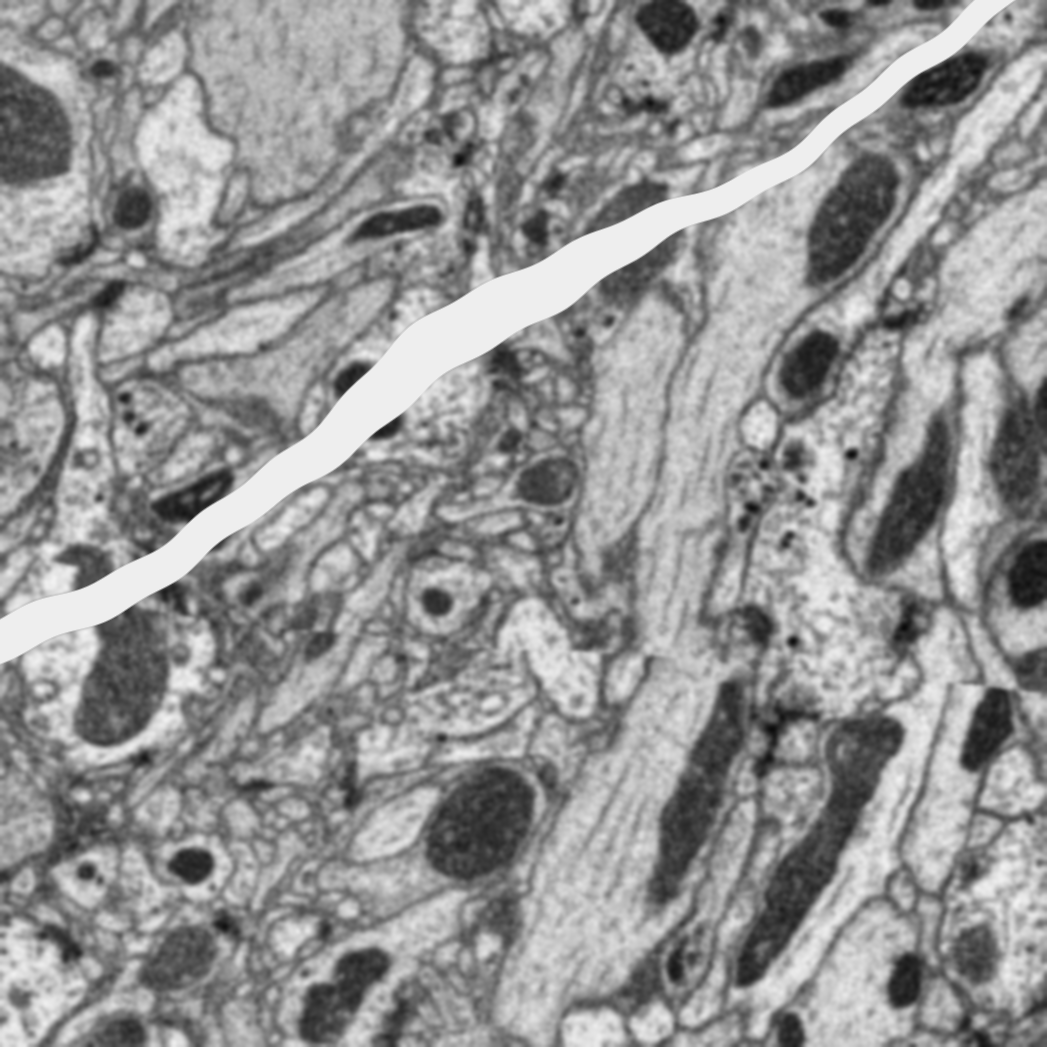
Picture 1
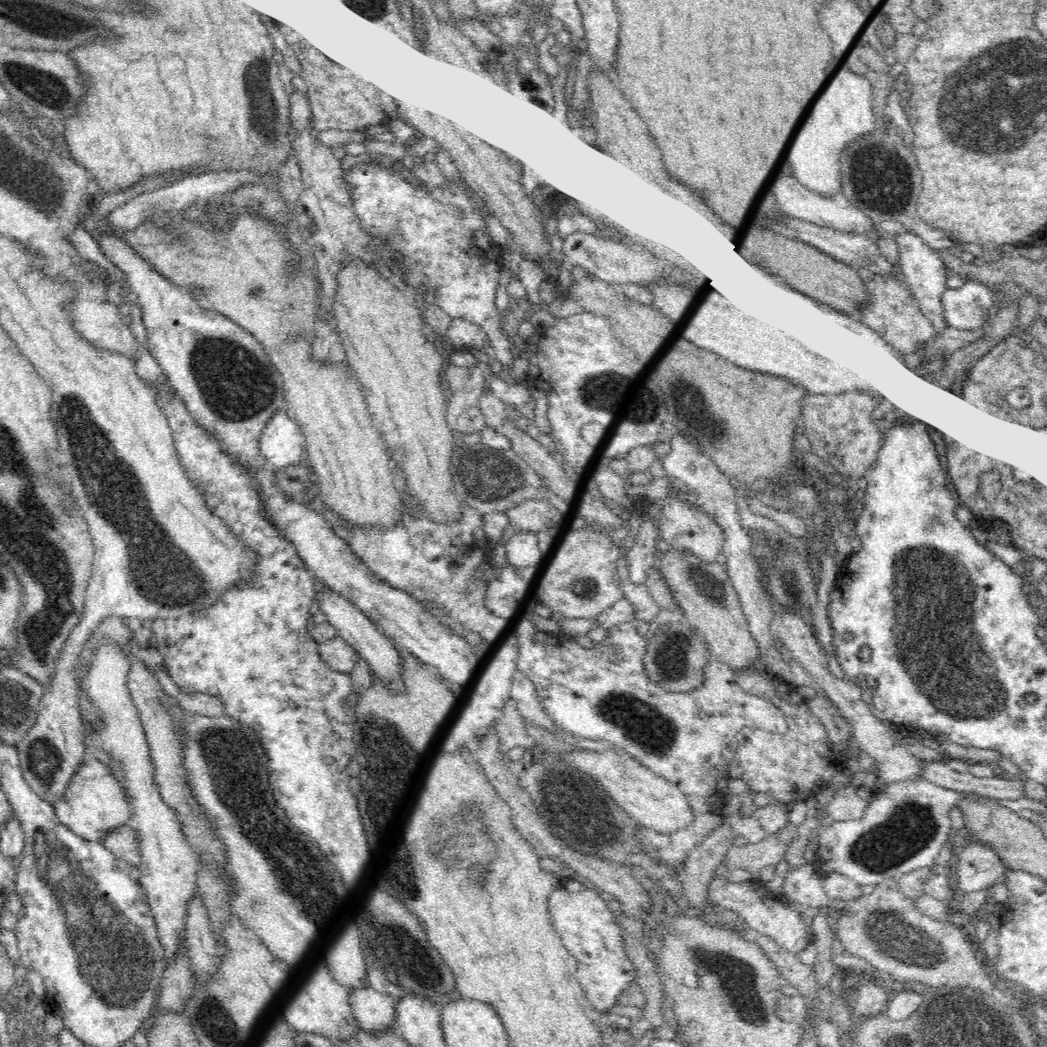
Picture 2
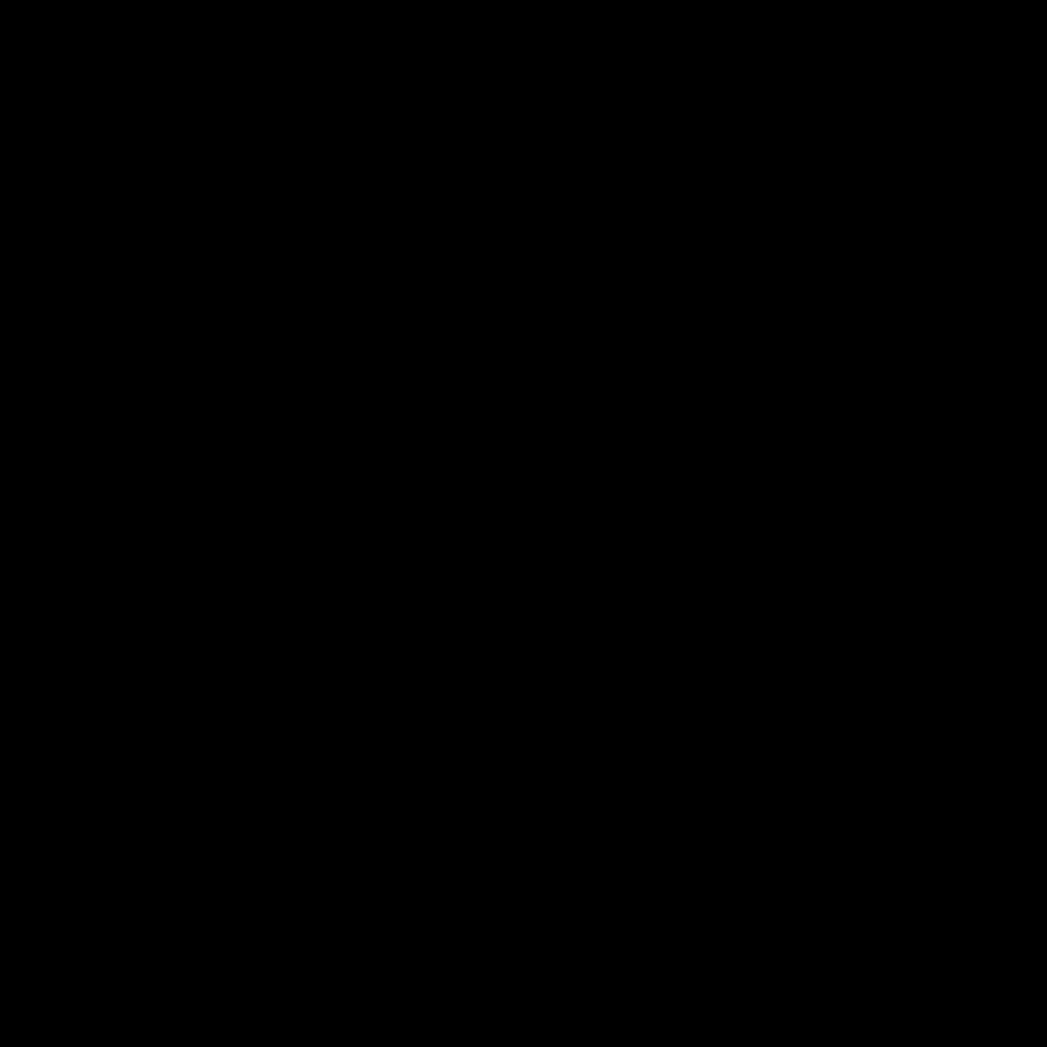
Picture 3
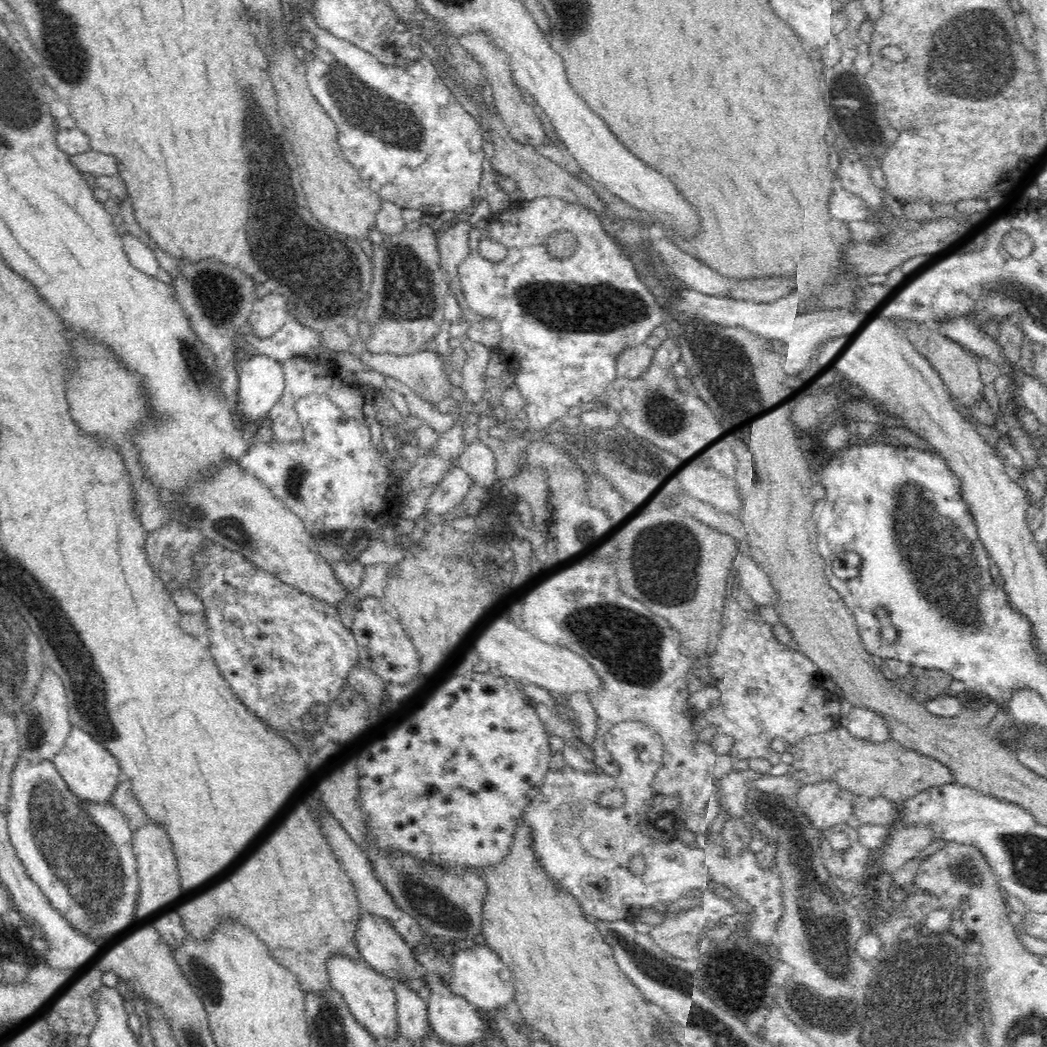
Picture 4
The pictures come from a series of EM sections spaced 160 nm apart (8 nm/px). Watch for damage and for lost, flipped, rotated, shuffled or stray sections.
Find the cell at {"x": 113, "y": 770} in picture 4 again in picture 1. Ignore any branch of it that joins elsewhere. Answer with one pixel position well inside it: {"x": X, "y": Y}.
{"x": 1012, "y": 788}

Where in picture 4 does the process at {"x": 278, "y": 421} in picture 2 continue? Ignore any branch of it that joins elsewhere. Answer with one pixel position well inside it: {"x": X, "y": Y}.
{"x": 261, "y": 381}

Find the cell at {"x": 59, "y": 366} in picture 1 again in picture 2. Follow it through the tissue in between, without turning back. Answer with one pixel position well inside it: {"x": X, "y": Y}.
{"x": 965, "y": 308}

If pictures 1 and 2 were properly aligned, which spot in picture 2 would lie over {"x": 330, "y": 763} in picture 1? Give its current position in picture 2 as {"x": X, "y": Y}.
{"x": 734, "y": 748}

